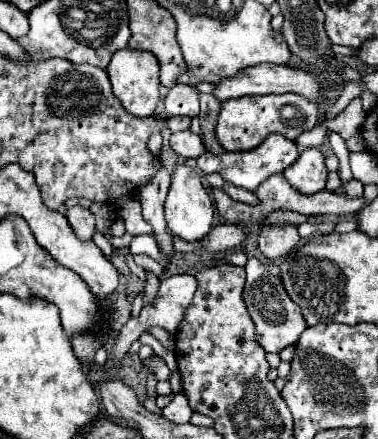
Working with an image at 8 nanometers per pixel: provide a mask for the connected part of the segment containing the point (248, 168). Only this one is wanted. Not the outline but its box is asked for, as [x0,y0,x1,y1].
[197,133,299,191]

